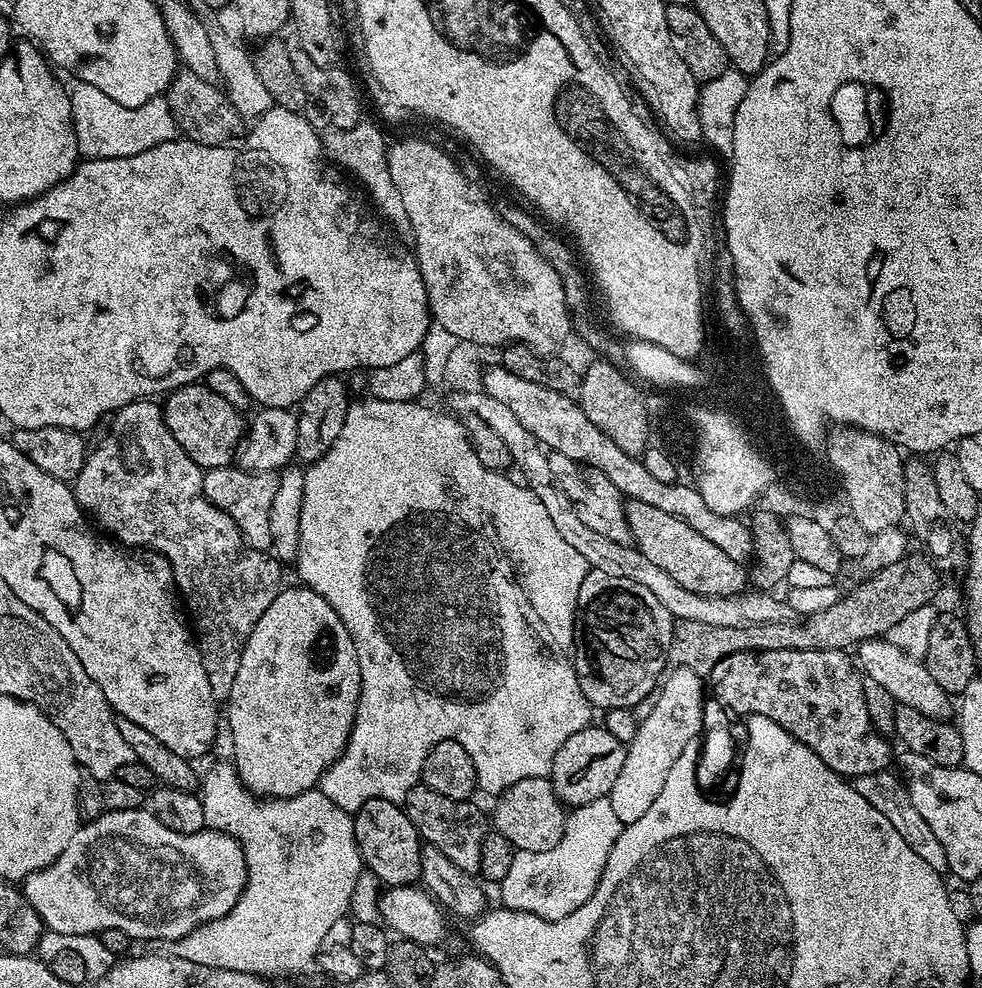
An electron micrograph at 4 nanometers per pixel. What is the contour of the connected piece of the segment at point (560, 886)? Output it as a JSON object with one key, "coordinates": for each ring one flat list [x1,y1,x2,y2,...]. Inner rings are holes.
{"coordinates":[[608,797,571,809,565,817,563,836,553,849,516,851,509,873,498,884,501,903,516,912,532,912,548,921,572,914,596,892,601,870,622,828]]}

